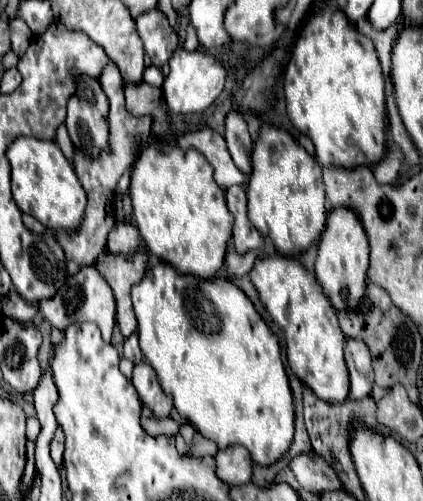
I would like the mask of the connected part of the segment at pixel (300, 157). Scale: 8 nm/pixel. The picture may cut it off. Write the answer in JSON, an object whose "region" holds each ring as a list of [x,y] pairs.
{"region":[[[264,124],[252,150],[252,174],[246,184],[248,218],[268,236],[280,254],[294,256],[306,252],[320,238],[326,222],[326,196],[320,186],[320,170],[314,158],[282,128]]]}

